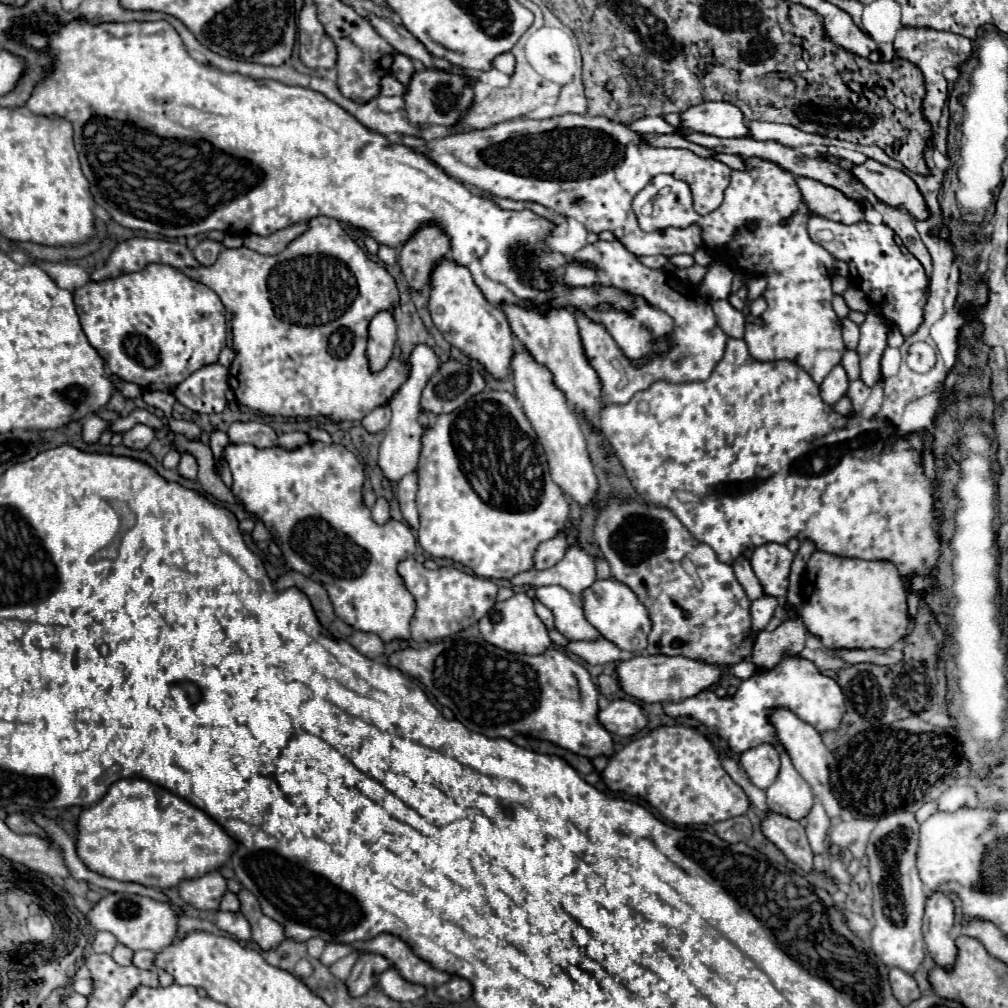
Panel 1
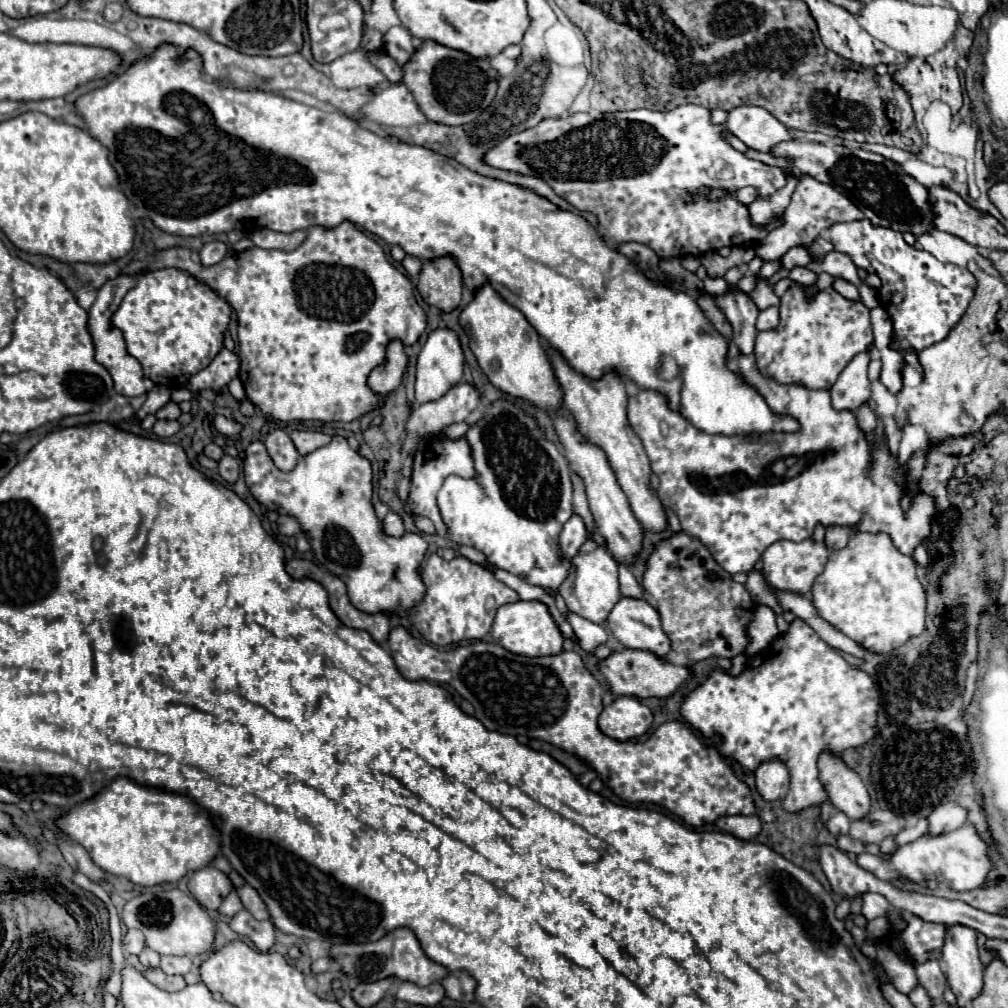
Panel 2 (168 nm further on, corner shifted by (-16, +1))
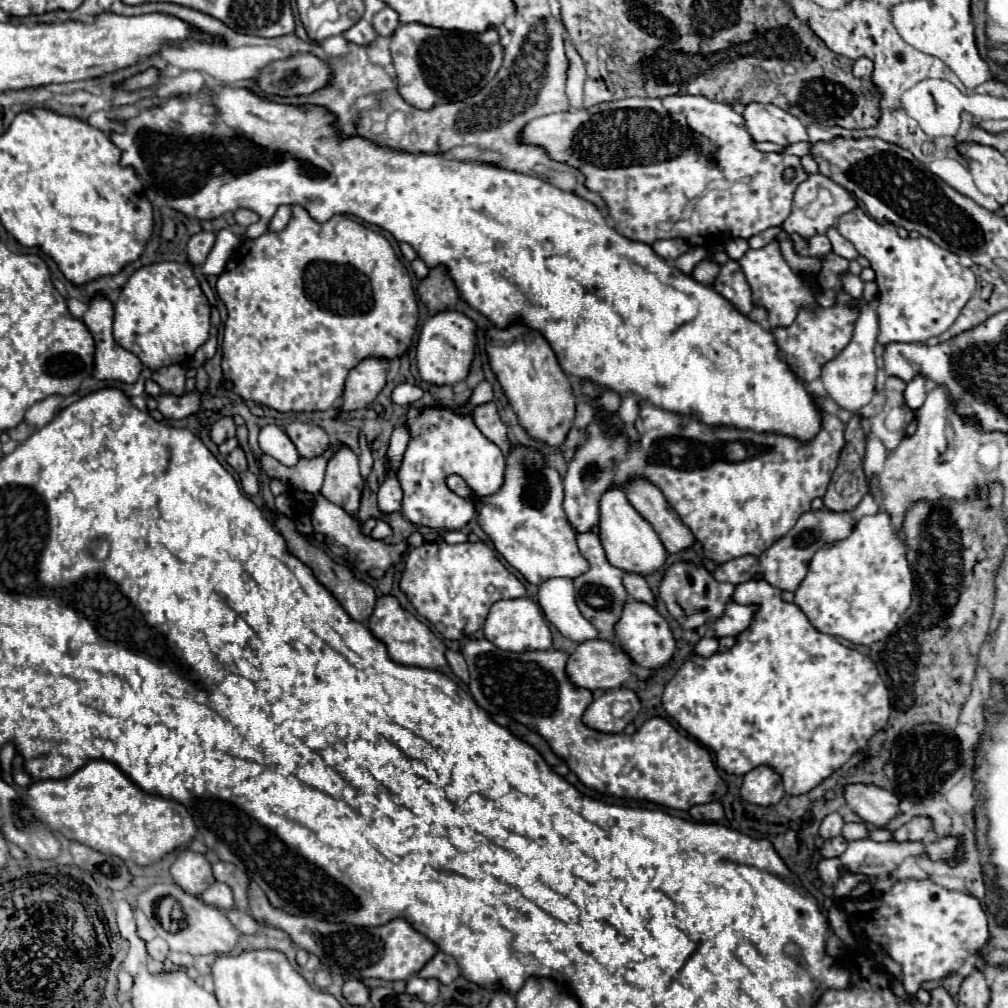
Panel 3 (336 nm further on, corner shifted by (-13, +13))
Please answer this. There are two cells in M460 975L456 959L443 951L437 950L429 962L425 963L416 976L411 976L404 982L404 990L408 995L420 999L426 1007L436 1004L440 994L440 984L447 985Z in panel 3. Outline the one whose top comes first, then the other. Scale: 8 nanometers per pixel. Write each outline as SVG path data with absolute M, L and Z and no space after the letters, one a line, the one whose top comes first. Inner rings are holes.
M437 950L429 962L425 963L420 971L416 973L416 977L420 979L435 978L442 985L447 985L460 975L460 969L457 966L456 959L452 955L447 955L443 951Z
M411 976L404 985L407 985L404 987L406 993L420 999L426 1007L436 1004L440 994L440 982L437 979L420 979L420 977Z

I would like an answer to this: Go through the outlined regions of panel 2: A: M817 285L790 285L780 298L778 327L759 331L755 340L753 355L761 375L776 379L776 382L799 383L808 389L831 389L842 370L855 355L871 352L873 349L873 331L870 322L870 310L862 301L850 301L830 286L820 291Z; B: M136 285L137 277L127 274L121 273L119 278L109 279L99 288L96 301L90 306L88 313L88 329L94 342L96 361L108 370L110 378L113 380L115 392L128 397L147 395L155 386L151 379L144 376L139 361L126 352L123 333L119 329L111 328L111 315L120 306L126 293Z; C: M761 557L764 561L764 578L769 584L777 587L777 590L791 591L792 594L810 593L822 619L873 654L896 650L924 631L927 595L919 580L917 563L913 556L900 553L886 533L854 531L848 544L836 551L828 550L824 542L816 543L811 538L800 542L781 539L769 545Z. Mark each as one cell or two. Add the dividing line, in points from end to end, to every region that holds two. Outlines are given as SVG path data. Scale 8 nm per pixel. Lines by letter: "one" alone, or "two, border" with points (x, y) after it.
A: one
B: one
C: two, border (831, 550), (822, 570), (811, 584), (810, 592)

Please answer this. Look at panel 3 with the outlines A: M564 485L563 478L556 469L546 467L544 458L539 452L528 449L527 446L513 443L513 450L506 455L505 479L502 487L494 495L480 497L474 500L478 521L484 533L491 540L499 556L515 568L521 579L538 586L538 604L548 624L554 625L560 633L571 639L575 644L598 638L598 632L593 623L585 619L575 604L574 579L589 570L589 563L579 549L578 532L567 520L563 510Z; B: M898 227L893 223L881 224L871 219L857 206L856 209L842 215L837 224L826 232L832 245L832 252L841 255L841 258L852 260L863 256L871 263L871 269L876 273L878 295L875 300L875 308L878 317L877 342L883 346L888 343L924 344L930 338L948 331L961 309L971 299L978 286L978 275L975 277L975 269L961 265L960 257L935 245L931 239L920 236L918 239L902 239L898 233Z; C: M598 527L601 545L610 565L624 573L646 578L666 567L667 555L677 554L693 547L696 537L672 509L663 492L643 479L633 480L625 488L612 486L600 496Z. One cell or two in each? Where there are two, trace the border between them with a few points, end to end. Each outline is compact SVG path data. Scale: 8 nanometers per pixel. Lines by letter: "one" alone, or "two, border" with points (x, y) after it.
A: two, border (573, 580), (565, 577), (552, 577), (538, 586)
B: two, border (836, 226), (848, 240), (859, 254)
C: two, border (623, 489), (628, 502), (652, 527), (668, 552)

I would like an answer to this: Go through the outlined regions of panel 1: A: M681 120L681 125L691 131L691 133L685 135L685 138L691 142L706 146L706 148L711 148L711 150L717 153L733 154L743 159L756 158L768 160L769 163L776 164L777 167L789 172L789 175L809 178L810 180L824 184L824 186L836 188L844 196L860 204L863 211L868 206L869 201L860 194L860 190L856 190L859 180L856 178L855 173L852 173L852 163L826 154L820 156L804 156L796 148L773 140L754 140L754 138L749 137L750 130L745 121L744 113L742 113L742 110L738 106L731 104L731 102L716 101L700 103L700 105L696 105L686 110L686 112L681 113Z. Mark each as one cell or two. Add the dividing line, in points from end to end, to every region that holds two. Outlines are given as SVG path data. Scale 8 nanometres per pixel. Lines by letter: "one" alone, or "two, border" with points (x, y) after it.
A: two, border (691, 131), (699, 131), (719, 137), (748, 137)

